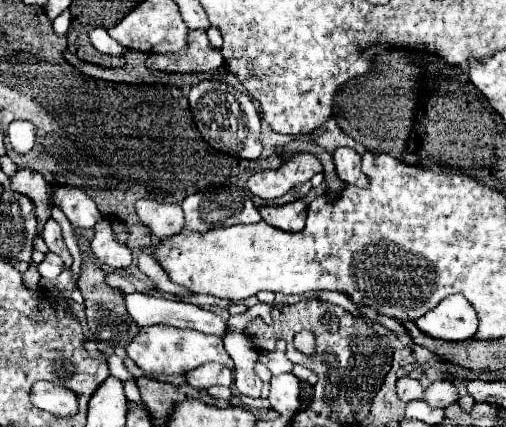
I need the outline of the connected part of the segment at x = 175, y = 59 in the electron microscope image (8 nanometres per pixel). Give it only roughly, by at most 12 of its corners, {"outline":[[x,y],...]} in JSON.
{"outline":[[192,30],[182,56],[150,54],[146,68],[210,72],[224,64],[206,30]]}

